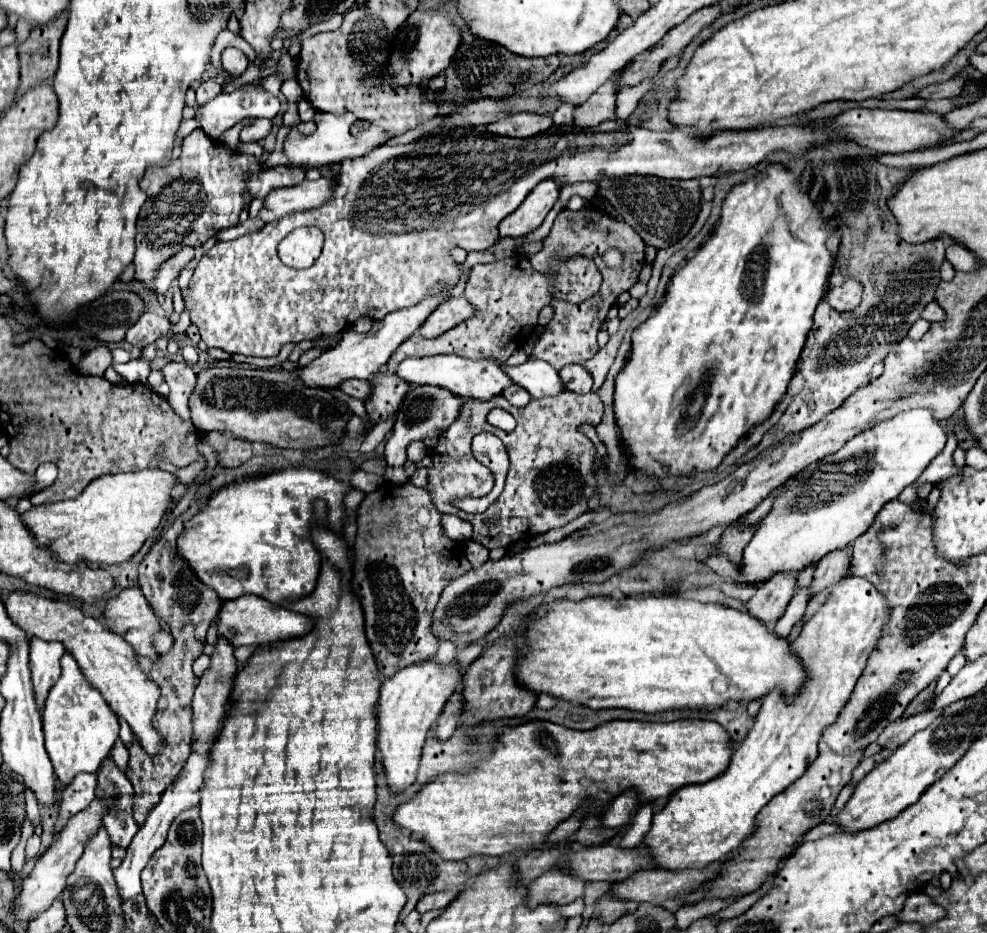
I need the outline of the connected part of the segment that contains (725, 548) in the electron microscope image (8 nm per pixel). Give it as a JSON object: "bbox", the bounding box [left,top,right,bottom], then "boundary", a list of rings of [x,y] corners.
{"bbox":[718,524,756,566],"boundary":[[[730,524],[730,526],[724,530],[722,538],[720,538],[718,554],[720,554],[720,552],[728,554],[728,558],[730,558],[736,566],[740,566],[740,562],[742,562],[742,560],[740,560],[742,550],[744,550],[746,542],[750,542],[754,530],[756,530],[756,526],[750,526],[750,528],[738,528],[736,524]]]}

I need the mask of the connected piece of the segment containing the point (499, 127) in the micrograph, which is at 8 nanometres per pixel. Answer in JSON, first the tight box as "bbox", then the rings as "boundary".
{"bbox":[488,114,552,138],"boundary":[[[512,114],[512,116],[506,116],[502,120],[488,124],[488,132],[510,136],[510,138],[530,138],[530,136],[546,132],[546,128],[550,128],[550,126],[552,126],[550,116]]]}

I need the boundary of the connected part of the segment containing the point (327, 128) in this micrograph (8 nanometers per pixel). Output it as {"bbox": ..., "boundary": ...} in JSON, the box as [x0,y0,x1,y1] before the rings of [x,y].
{"bbox":[284,110,392,170],"boundary":[[[288,110],[284,114],[284,124],[286,126],[292,126],[292,132],[288,134],[286,142],[284,142],[284,154],[288,158],[292,158],[292,164],[290,166],[302,166],[304,170],[308,168],[320,168],[320,166],[330,166],[330,164],[336,164],[336,162],[342,162],[344,158],[356,158],[356,156],[366,156],[368,152],[372,152],[374,148],[386,144],[392,136],[378,128],[378,126],[370,126],[368,130],[360,132],[358,136],[352,136],[350,134],[350,114],[344,114],[344,116],[334,116],[334,114],[326,114],[326,112],[316,112],[314,116],[314,122],[318,124],[318,130],[312,134],[312,136],[302,136],[294,124],[296,120],[296,112]]]}

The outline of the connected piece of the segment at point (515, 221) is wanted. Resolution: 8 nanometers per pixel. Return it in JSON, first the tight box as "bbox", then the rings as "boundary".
{"bbox":[498,180,560,238],"boundary":[[[544,180],[544,184],[538,184],[522,206],[500,222],[498,238],[520,238],[534,232],[552,210],[558,192],[560,188],[554,184],[554,180]]]}

